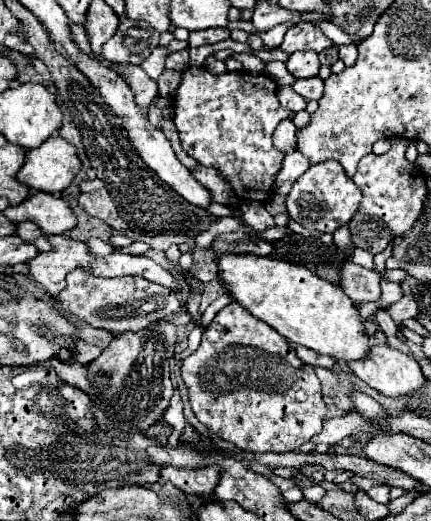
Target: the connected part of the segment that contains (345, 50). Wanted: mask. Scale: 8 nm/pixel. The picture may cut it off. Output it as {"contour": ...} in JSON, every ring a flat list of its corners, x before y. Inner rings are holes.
{"contour":[[339,46,339,58,345,66,353,66,357,60,357,46]]}

